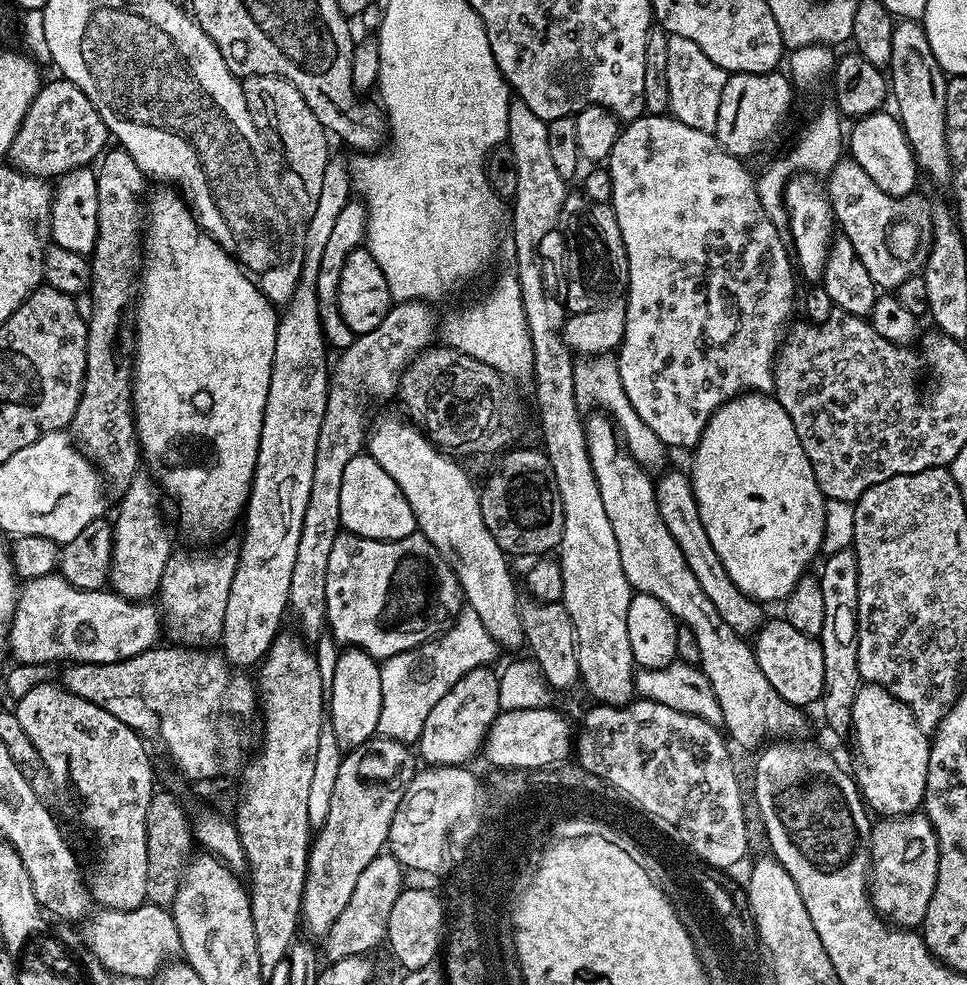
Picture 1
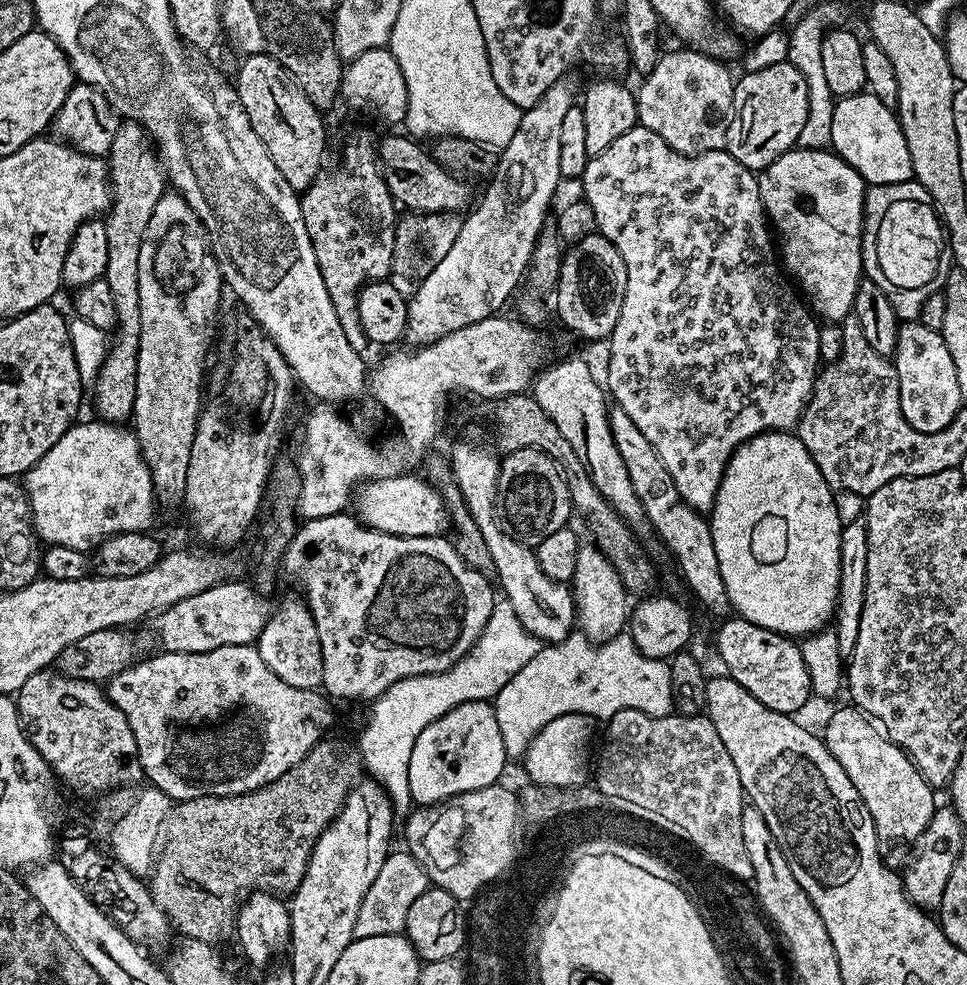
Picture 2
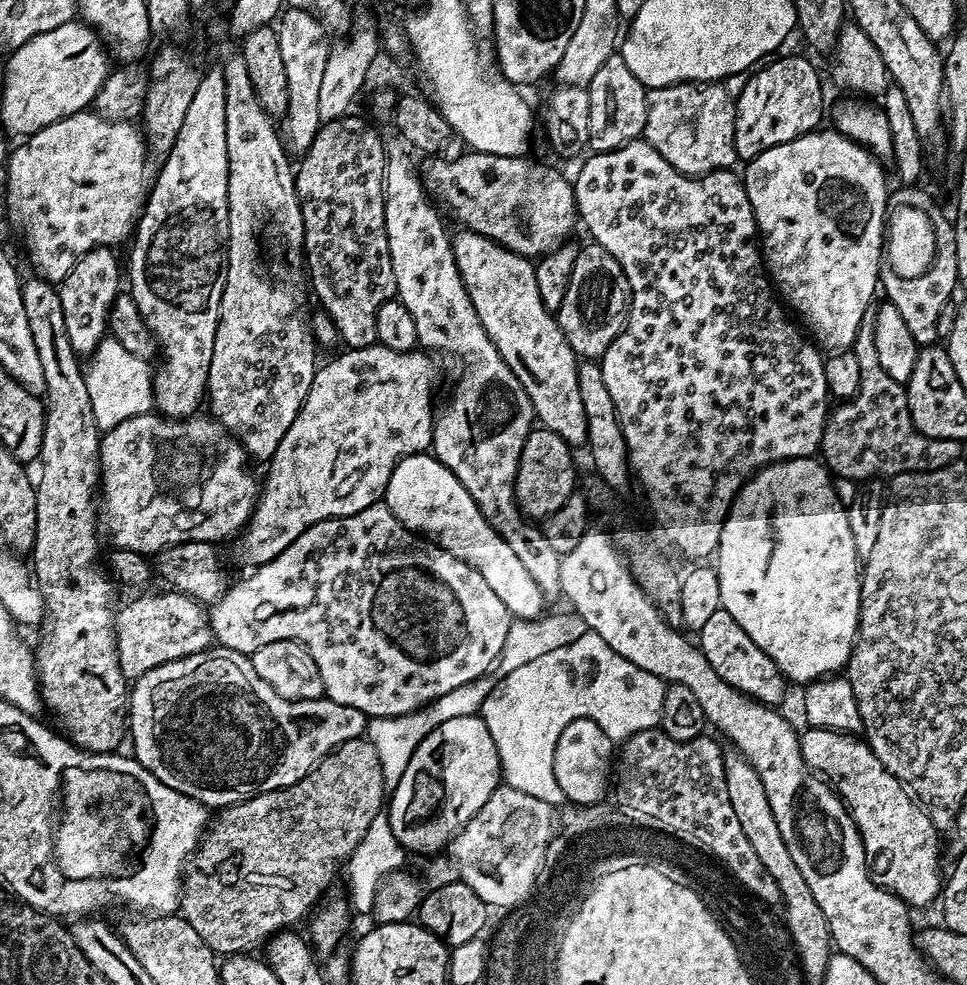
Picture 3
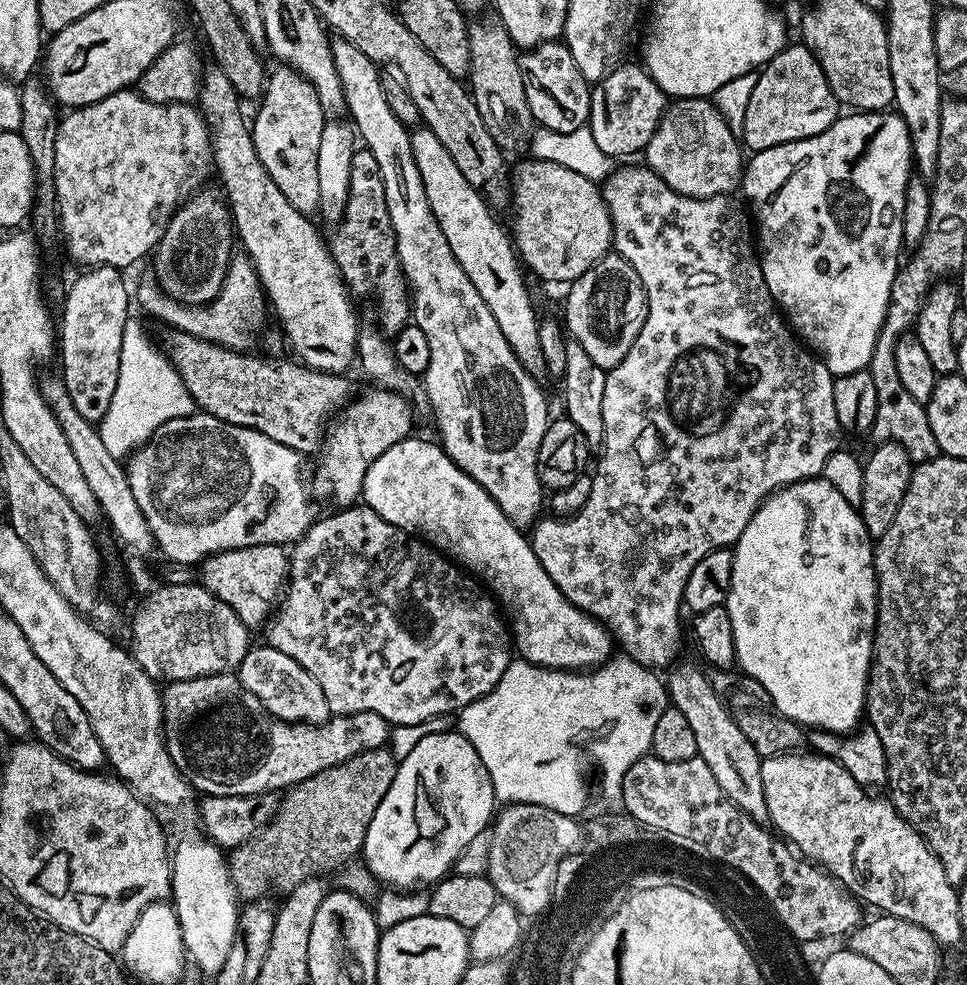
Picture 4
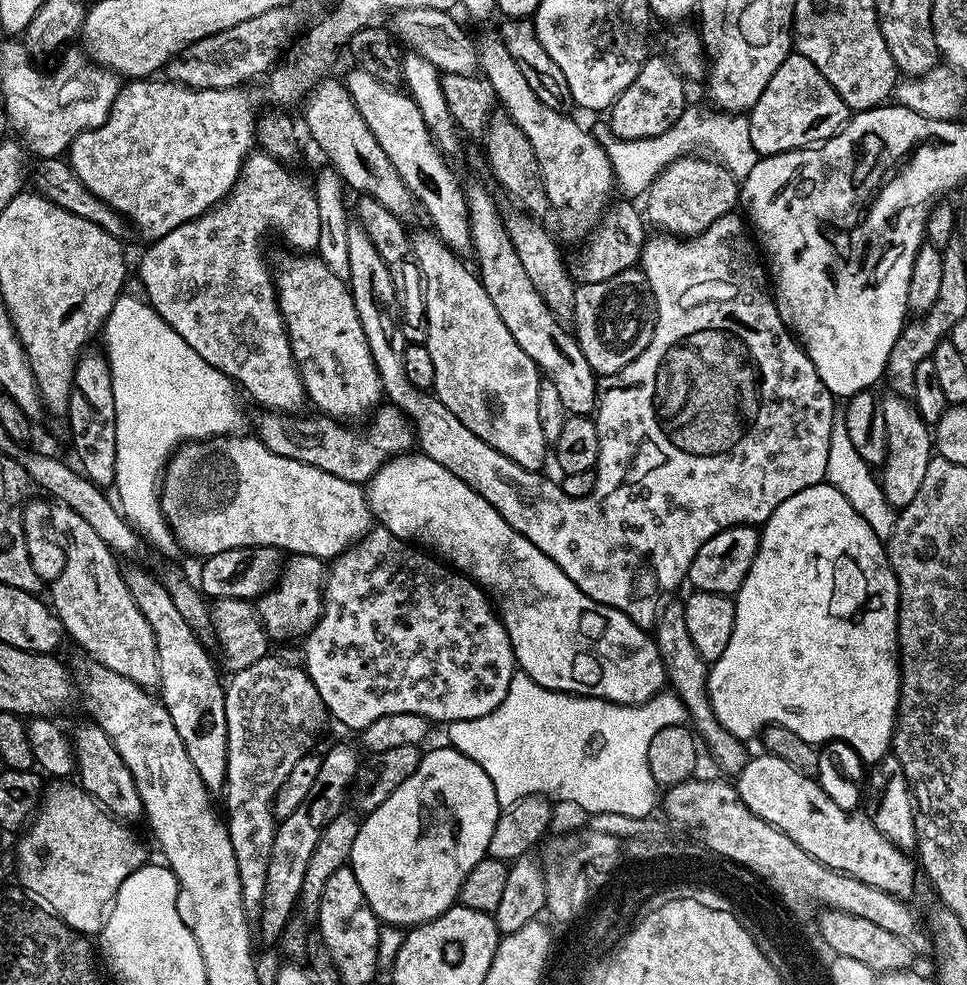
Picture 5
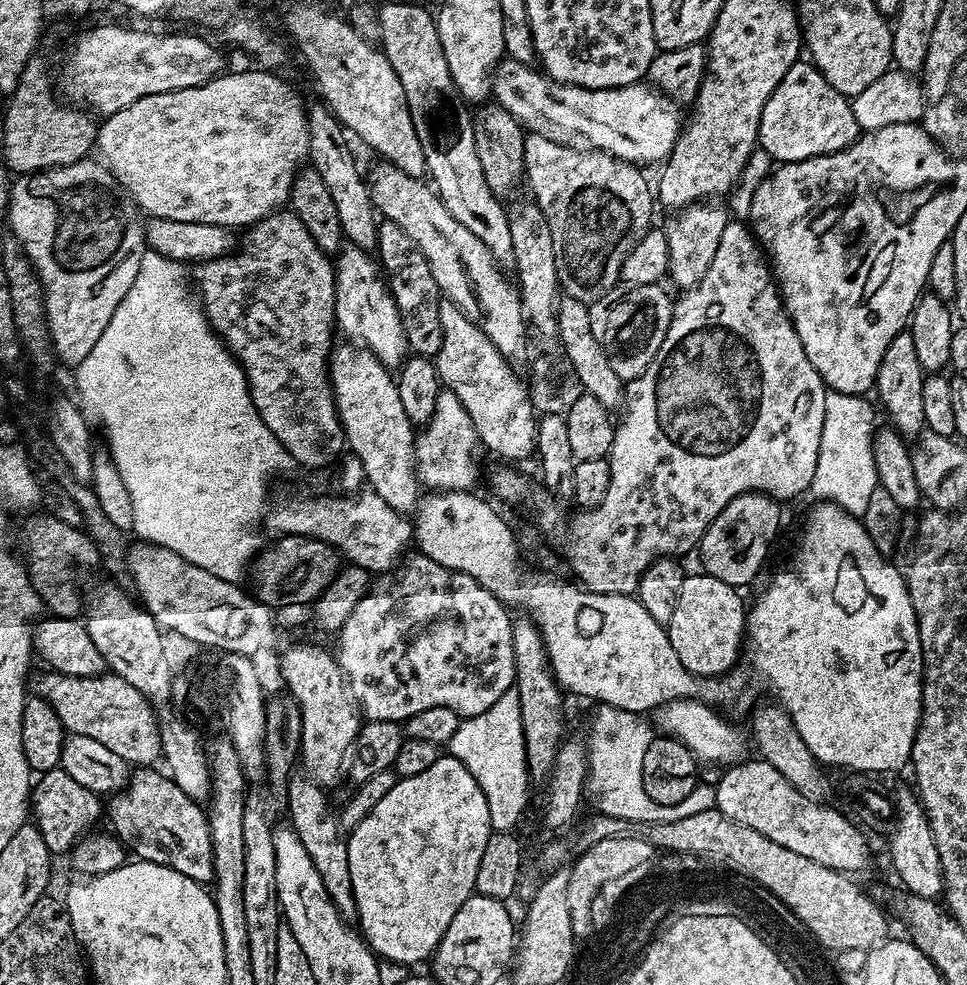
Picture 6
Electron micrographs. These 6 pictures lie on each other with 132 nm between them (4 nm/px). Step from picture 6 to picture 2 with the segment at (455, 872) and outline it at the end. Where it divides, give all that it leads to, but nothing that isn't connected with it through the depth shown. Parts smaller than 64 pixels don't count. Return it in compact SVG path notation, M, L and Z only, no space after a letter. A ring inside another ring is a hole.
M487 700L462 702L430 722L414 742L408 771L413 805L442 804L463 792L497 783L509 760L495 707Z

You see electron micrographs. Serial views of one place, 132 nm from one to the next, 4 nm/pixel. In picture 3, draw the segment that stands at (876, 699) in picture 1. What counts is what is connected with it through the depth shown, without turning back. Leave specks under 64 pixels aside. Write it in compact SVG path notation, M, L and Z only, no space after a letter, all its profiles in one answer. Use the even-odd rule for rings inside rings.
M805 727L803 731L799 733L802 758L813 772L819 774L836 789L840 799L852 813L852 820L860 831L864 843L866 862L873 882L913 909L926 907L935 896L937 899L942 892L942 876L940 880L942 840L934 822L930 822L930 818L912 793L902 782L898 782L898 778L894 778L894 774L890 774L890 770L886 770L886 766L882 766L882 762L878 762L874 750L863 739L846 732L835 732L825 728Z

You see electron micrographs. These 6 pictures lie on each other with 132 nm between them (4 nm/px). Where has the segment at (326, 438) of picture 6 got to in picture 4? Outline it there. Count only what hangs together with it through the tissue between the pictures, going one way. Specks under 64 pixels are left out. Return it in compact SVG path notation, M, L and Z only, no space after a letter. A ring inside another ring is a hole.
M280 66L277 69L276 73L273 71L267 77L267 84L262 95L264 105L257 110L256 117L251 117L250 120L254 150L258 150L258 158L262 166L266 166L266 174L270 174L270 178L274 178L274 186L278 186L282 194L286 194L290 206L294 206L299 212L312 214L320 207L318 145L322 139L326 113L324 107L318 102L318 94L314 86L301 72L296 72L287 66ZM236 254L228 261L228 273L218 290L218 294L208 304L183 304L167 296L155 279L148 278L134 288L134 300L140 303L142 311L161 320L161 325L177 328L199 340L231 348L234 352L247 353L248 348L260 336L264 320L260 317L260 307L265 307L266 297L260 287L256 267L247 255Z

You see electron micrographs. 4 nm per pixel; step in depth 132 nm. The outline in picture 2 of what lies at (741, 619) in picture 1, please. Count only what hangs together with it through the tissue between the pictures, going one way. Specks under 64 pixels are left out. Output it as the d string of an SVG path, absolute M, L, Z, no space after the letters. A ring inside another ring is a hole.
M612 406L608 410L610 434L614 436L614 446L626 464L626 474L630 476L630 483L634 486L634 494L642 502L642 510L648 519L648 528L656 531L656 536L668 547L670 555L676 559L680 567L680 576L688 583L688 588L713 612L714 615L724 618L729 615L730 605L726 586L718 570L718 554L714 554L714 538L712 525L701 513L695 512L687 502L680 497L670 478L666 466L662 466L662 458L646 442L646 437L634 422L630 422L630 414L626 410Z

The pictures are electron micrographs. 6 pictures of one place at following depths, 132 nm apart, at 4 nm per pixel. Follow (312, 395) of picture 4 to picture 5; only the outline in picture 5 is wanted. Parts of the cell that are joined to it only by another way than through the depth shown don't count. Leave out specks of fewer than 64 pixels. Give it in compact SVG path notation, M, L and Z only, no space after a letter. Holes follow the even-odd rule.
M387 402L375 409L364 432L355 432L352 429L355 427L325 414L316 414L313 420L307 420L304 414L265 411L263 415L258 438L267 448L274 450L274 454L282 454L282 458L294 458L306 466L326 470L334 474L334 478L346 478L346 482L361 486L367 485L386 461L407 453L411 449L408 447L414 444L412 421L398 406Z

